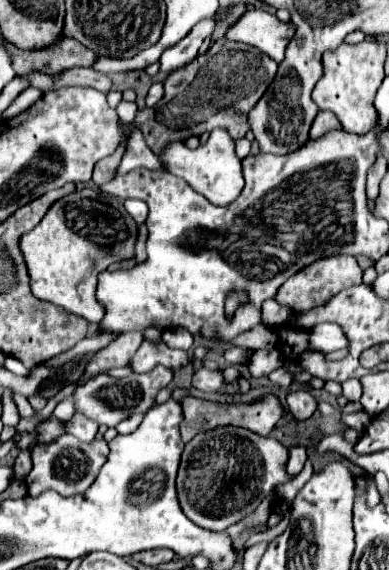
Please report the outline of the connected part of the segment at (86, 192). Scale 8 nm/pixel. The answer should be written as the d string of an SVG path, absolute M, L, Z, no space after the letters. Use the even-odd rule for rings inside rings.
M85 187L55 201L41 223L19 237L19 249L25 257L35 297L55 303L97 325L103 317L103 307L95 299L97 273L107 269L113 261L133 257L135 239L137 223L125 211L123 203L113 195L103 195L97 189Z

